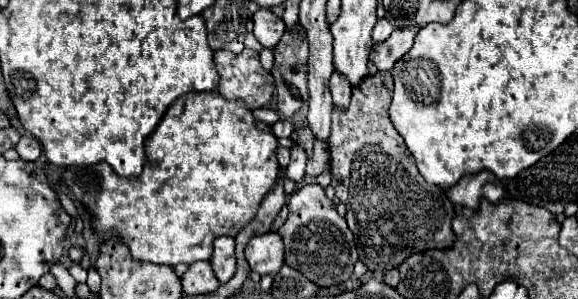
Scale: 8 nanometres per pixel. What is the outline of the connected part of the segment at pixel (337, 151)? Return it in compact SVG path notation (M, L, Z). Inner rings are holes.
M378 72L374 76L366 76L354 90L352 102L348 108L338 110L332 108L332 132L328 140L330 150L330 172L332 186L336 190L336 198L346 206L346 222L354 234L354 242L358 246L358 258L370 272L386 272L398 268L408 256L416 252L424 252L428 248L444 248L452 230L454 206L446 200L442 188L428 184L418 172L410 150L406 148L402 136L390 124L388 106L392 102L392 74Z

